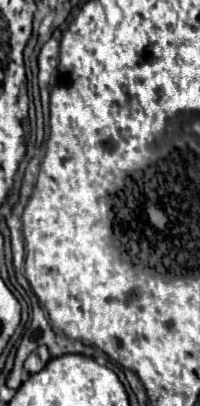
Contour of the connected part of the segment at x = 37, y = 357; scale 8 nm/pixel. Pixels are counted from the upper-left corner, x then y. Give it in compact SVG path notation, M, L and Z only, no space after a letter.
M45 345L37 347L37 349L27 357L27 361L25 361L25 369L27 369L27 373L39 373L39 371L47 365L49 359L51 359L51 355L49 355L47 347L45 347Z

